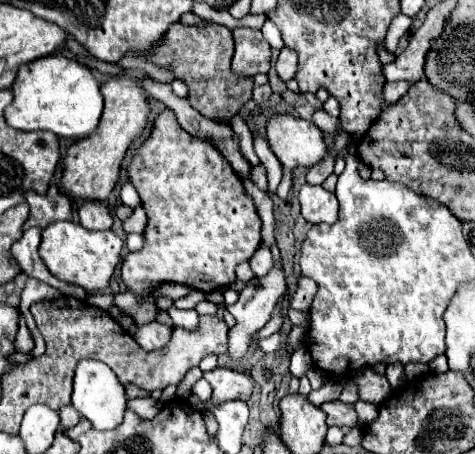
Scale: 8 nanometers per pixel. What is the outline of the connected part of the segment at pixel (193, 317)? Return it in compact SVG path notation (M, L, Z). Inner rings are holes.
M170 306L166 312L170 314L170 318L174 320L176 326L182 326L186 330L196 328L196 324L198 324L198 312L196 310L178 310L178 308Z

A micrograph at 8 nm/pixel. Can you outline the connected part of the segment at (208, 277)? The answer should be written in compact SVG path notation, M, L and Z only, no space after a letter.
M166 108L156 116L150 136L138 150L134 150L132 162L128 166L128 176L142 200L142 208L146 210L148 226L144 230L142 250L130 252L122 262L124 284L140 294L146 294L150 286L166 282L184 284L206 294L234 284L234 268L240 262L250 260L262 242L262 222L252 198L242 186L240 176L232 172L232 166L214 148L214 144L206 138L188 134L184 128L180 128L176 116Z

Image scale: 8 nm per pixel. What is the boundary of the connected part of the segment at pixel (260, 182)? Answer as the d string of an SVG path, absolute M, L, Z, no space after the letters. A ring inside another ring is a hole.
M260 164L260 166L254 166L254 168L252 168L252 182L256 182L256 186L258 186L260 190L268 192L268 180L266 180L266 170L264 170L264 166L262 166L262 164Z

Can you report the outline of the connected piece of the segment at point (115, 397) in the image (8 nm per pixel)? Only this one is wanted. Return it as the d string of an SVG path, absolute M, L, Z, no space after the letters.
M82 360L76 366L76 376L74 376L74 392L72 392L72 404L74 408L92 422L94 428L100 430L112 430L124 420L126 412L126 390L118 382L116 374L104 364L96 360Z

